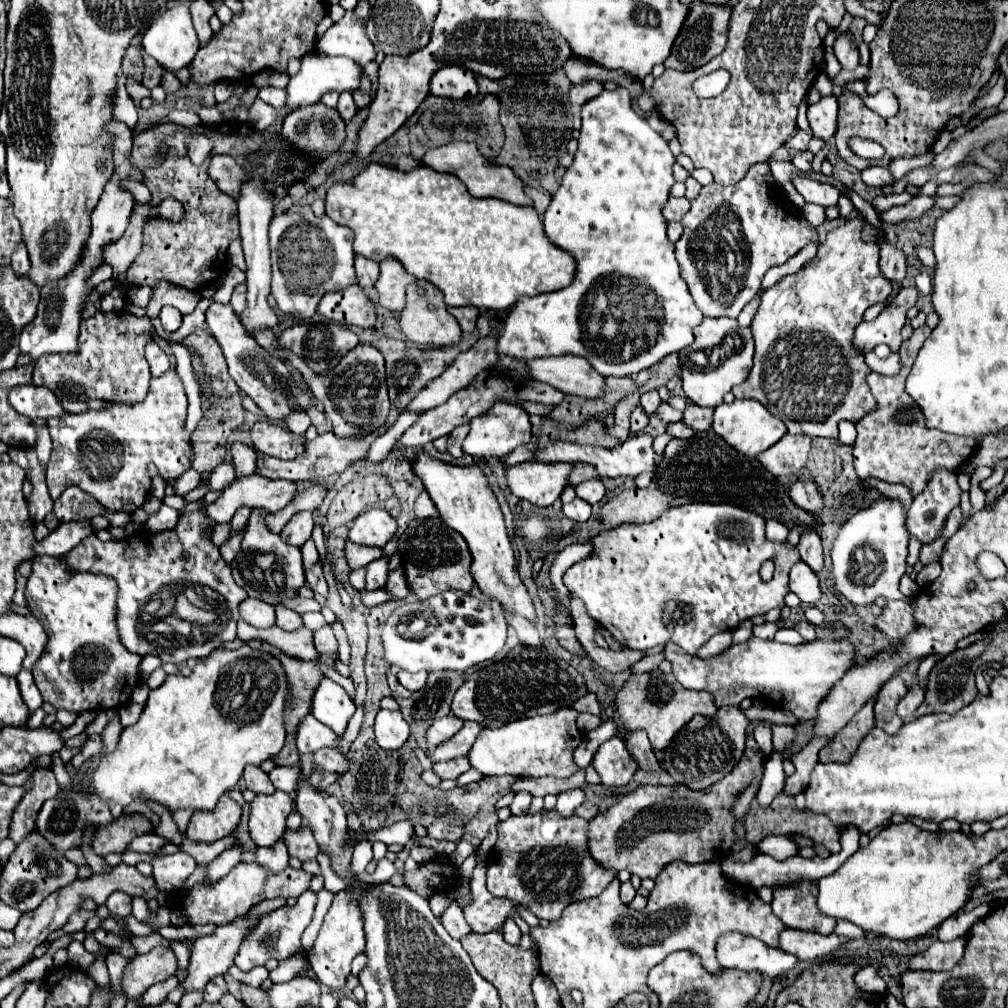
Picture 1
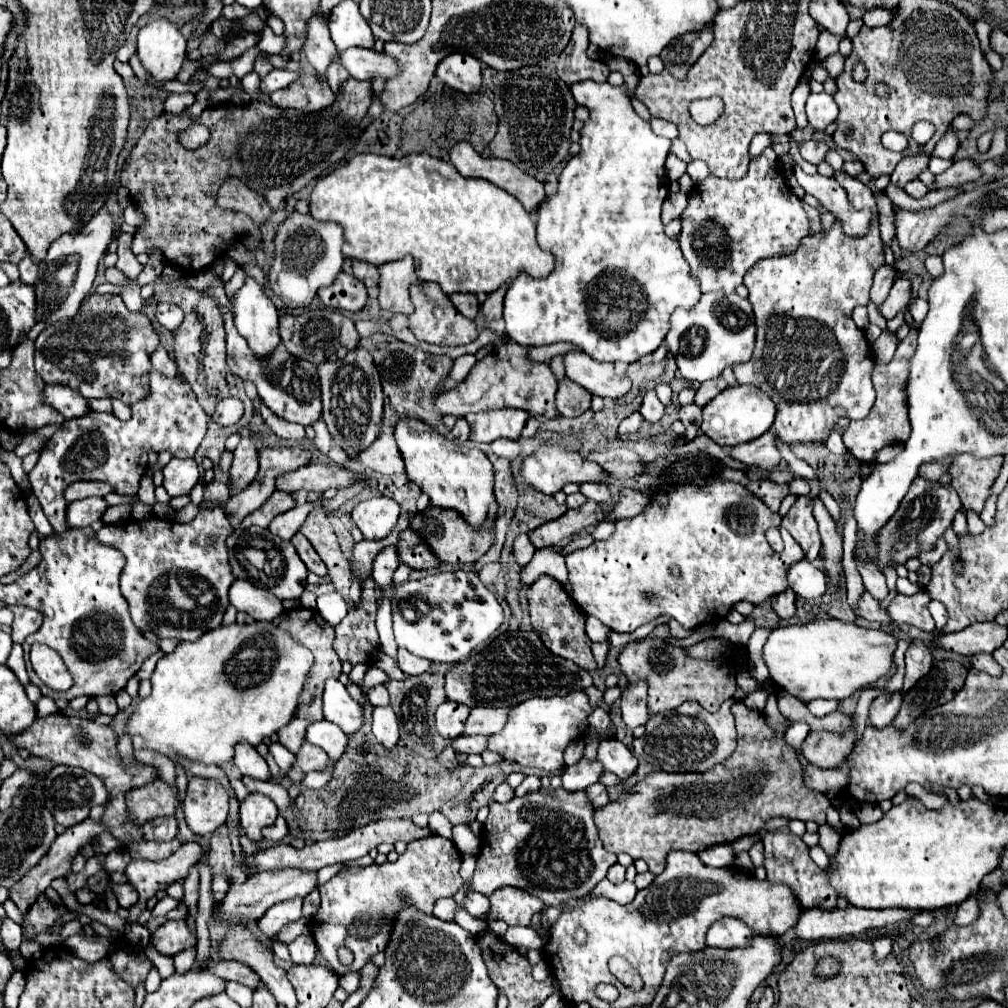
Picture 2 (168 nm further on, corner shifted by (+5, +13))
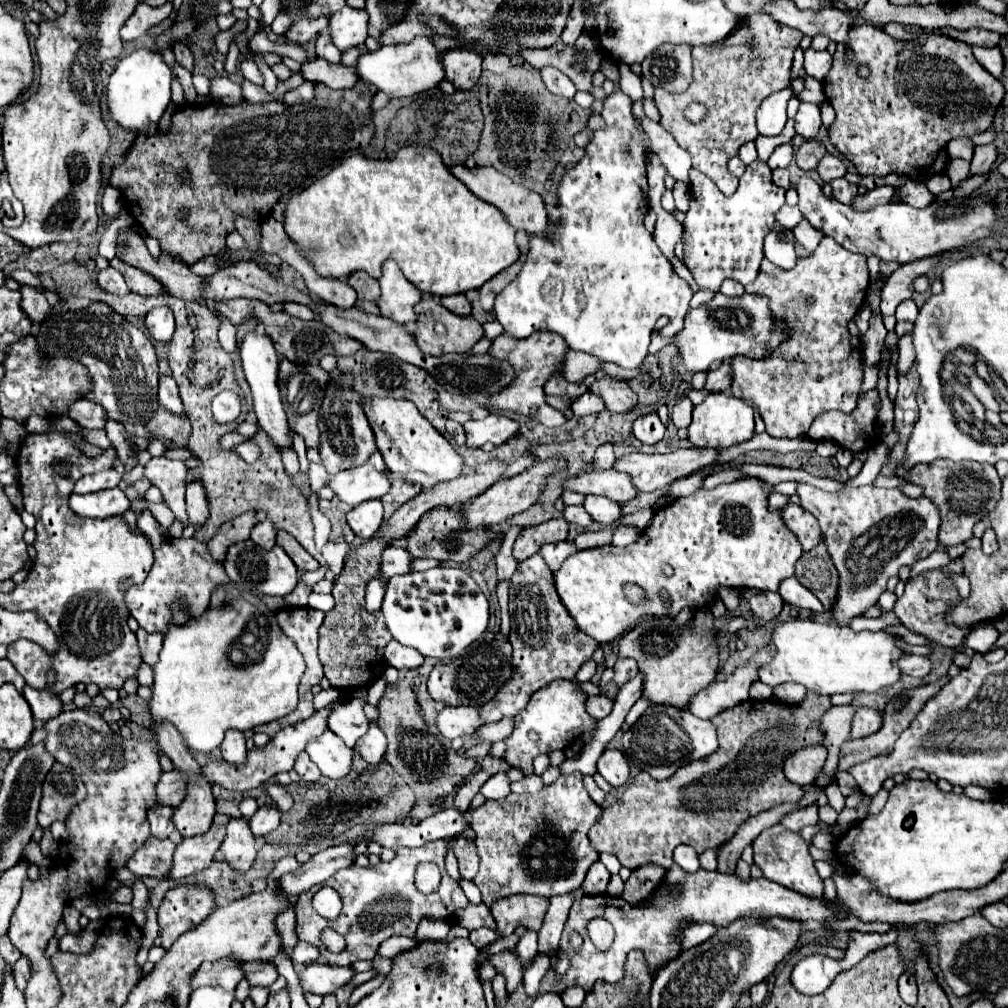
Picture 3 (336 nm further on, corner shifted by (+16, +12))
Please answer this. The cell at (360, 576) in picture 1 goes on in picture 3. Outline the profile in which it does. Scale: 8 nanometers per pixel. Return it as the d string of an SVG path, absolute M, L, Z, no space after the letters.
M368 500L348 512L348 526L354 530L358 538L372 538L382 524L382 502L380 500Z

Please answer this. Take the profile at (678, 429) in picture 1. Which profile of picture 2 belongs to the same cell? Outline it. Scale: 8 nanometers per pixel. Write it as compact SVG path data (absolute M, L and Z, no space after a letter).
M687 405L679 409L681 421L687 427L687 439L695 439L701 429L701 409L697 405Z

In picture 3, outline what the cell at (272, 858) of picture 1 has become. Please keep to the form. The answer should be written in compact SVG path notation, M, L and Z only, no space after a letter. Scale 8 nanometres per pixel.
M260 806L248 824L254 836L264 836L280 824L280 810L274 806Z

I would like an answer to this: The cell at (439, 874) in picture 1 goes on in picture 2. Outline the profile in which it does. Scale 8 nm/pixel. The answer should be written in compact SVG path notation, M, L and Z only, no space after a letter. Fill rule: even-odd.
M431 835L427 839L411 841L407 851L399 855L395 863L387 861L383 865L373 863L369 867L347 867L323 883L319 887L321 907L315 913L313 937L319 955L327 961L327 967L337 975L361 969L373 953L385 949L395 911L399 911L399 893L409 895L421 911L431 913L439 897L451 897L463 885L463 879L459 877L459 865L461 853L453 841ZM339 947L345 947L355 955L351 965L343 965L339 961Z

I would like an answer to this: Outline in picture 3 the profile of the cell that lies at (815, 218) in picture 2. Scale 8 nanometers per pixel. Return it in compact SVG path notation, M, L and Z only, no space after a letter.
M800 220L794 226L794 236L808 252L814 252L816 246L820 244L820 240L824 238L824 232L820 232L818 228L812 228L812 224L808 224L808 220Z

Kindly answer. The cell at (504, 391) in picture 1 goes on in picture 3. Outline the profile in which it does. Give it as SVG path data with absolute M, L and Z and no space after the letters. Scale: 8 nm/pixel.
M506 332L500 334L498 338L494 338L490 356L494 356L496 360L508 360L516 368L518 378L510 386L502 388L498 394L492 394L486 402L486 408L494 410L494 412L500 412L500 410L518 412L518 414L534 418L536 422L540 422L544 426L562 426L566 422L566 416L546 404L544 384L562 368L564 356L568 350L570 348L568 348L568 344L564 344L564 338L556 336L552 332L536 332L524 340L516 340L512 336L508 336Z

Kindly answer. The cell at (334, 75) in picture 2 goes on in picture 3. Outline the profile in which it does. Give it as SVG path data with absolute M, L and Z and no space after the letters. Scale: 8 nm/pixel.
M324 28L324 32L320 32L318 40L316 40L316 56L324 58L332 64L340 64L340 50L332 44L332 32L328 32L328 28Z

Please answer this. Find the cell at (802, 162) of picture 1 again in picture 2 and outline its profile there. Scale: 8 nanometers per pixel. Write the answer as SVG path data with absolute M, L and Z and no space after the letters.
M805 141L801 145L801 157L809 163L815 163L819 165L823 159L825 159L825 153L827 153L827 145L825 143L817 143L817 141Z

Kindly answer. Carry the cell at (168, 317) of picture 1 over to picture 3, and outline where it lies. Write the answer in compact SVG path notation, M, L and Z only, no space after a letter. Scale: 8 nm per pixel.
M160 306L160 308L150 310L146 314L146 318L144 318L144 324L146 324L146 330L152 336L152 340L162 342L162 344L172 340L172 334L174 334L174 316L172 316L170 308Z

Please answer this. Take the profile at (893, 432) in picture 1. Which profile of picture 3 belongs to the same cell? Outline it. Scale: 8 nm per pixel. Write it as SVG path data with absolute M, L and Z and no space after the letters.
M872 390L868 392L866 396L862 396L858 400L858 406L856 410L852 410L850 414L844 414L844 412L824 412L820 416L816 416L816 420L812 422L812 428L808 430L808 438L812 440L834 440L838 442L842 448L850 450L850 452L860 452L860 450L866 450L870 448L876 438L878 438L878 426L876 426L876 416L878 416L878 392Z

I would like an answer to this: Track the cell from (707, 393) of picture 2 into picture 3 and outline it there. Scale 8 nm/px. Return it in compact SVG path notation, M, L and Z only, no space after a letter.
M722 362L722 366L714 372L708 372L708 380L706 380L706 388L708 390L716 390L716 392L726 392L730 388L730 380L732 378L732 366L730 362Z

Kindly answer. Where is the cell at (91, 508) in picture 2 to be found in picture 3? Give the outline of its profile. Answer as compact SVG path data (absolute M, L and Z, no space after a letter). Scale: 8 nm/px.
M112 488L112 490L100 490L84 496L72 494L70 508L80 516L108 518L114 514L124 514L130 508L130 502L126 502L126 496L120 488Z

